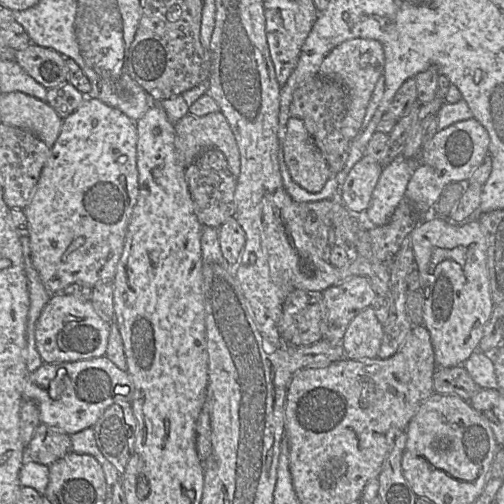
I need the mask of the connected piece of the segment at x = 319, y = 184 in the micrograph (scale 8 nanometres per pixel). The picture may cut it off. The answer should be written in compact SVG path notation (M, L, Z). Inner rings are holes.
M294 116L287 123L284 159L293 181L310 193L321 191L330 177L328 165L304 122Z

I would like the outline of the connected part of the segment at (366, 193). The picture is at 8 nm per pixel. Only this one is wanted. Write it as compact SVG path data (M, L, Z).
M364 155L339 187L339 201L351 212L365 212L382 168L378 161Z

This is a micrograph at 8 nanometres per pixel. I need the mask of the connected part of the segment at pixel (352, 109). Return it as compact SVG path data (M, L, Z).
M349 39L334 49L324 58L318 75L340 81L347 90L348 105L341 123L340 131L348 140L356 137L363 124L366 110L378 79L383 75L384 51L381 43L373 39Z

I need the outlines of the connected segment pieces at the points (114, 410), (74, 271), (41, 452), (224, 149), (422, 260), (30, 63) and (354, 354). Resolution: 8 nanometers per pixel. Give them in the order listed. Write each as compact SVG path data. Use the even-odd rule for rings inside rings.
M120 404L108 407L93 426L97 446L103 456L122 474L133 450L136 431L136 420L131 420L131 426L126 422L123 408Z
M90 97L63 119L60 135L51 148L31 200L23 209L28 220L33 266L52 295L73 283L92 288L101 282L112 282L115 276L139 193L135 123L118 109Z
M40 423L26 446L26 460L50 466L71 452L71 436Z
M213 112L205 116L187 114L175 125L175 148L179 163L186 168L206 149L220 151L236 178L240 173L240 154L225 116Z
M424 218L410 235L415 268L420 275L424 297L423 325L428 329L434 350L436 368L456 367L478 349L485 324L490 319L495 304L491 298L487 268L488 240L482 226L475 221L453 223L446 218Z
M30 43L15 52L15 60L36 82L52 89L67 82L65 58L57 51Z
M371 307L362 310L352 319L341 341L344 357L350 360L377 358L383 330Z

